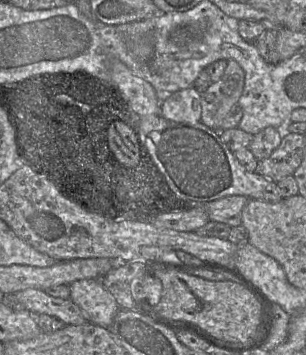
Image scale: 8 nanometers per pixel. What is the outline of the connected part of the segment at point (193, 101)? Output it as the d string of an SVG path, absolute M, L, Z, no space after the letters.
M194 86L162 98L160 115L166 120L178 123L197 123L201 121L201 94Z

